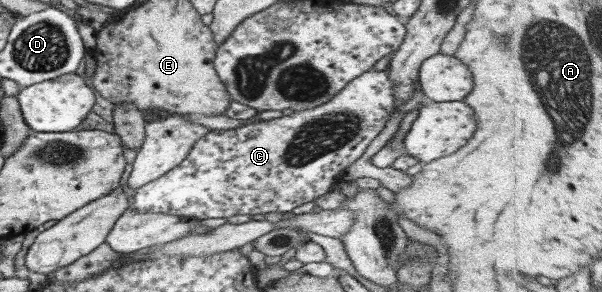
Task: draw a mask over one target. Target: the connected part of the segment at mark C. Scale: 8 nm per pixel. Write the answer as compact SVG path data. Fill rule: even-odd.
M370 67L366 72L360 74L356 78L346 83L330 100L327 100L324 104L312 108L306 108L301 111L293 111L286 116L274 118L271 120L260 121L256 120L254 123L248 122L246 125L236 125L232 129L220 129L208 131L203 138L200 138L190 150L184 160L176 164L170 171L165 172L157 179L151 180L149 183L138 187L135 190L135 194L132 198L132 209L142 214L143 212L152 213L164 213L174 216L185 216L191 219L204 218L228 218L228 216L238 216L238 214L268 214L268 212L290 212L294 210L296 206L304 204L304 202L310 202L326 192L330 192L332 184L336 184L338 179L341 178L344 168L350 166L354 160L362 156L366 147L370 144L370 141L376 138L378 132L384 128L386 120L390 118L392 114L392 108L394 108L394 85L390 83L390 77L388 77L388 69L376 71Z

